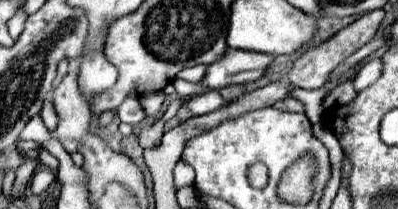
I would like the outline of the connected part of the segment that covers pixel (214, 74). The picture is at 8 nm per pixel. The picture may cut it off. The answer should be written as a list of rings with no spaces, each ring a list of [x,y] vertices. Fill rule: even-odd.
[[[228,48],[226,56],[222,60],[218,60],[218,64],[208,66],[208,72],[200,84],[214,88],[214,90],[220,90],[230,84],[254,82],[264,76],[266,68],[272,62],[274,62],[274,56]],[[246,74],[250,74],[250,76],[246,76]]]

